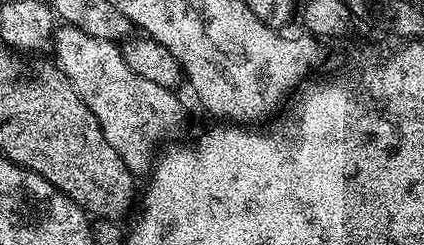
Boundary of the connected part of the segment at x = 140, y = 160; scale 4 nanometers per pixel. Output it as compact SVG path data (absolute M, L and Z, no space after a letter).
M59 25L52 39L53 50L64 76L68 76L80 100L84 100L92 116L96 116L104 140L116 148L131 174L145 175L153 167L156 151L167 141L165 138L182 122L182 102L177 93L132 72L119 43L88 36L79 26Z

